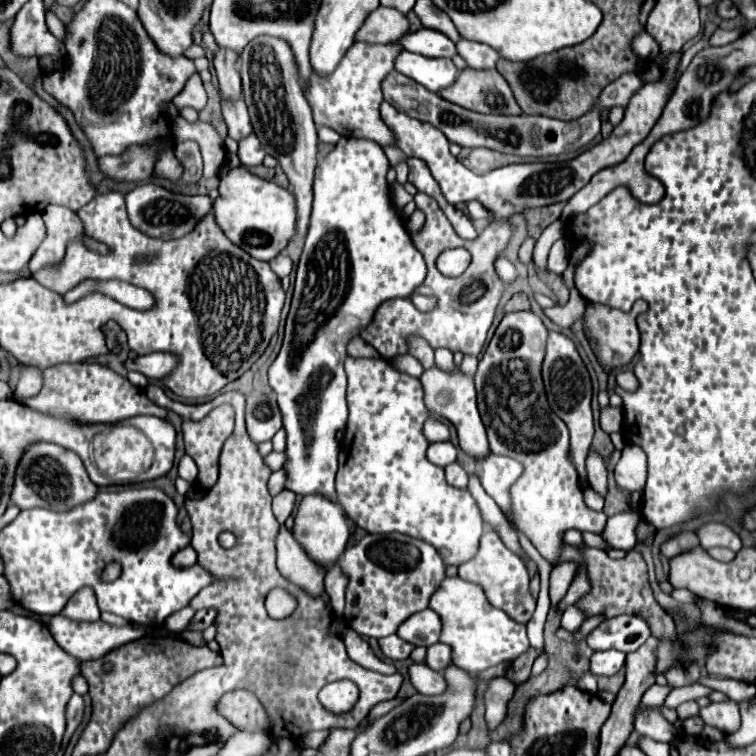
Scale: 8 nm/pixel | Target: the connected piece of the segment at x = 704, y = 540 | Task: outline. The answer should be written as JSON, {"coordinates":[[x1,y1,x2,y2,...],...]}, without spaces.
{"coordinates":[[708,523,708,525,700,527,696,531,696,535,698,535,700,545,704,549,710,549,710,547,728,547,734,553,738,553,740,547,742,547,740,537,730,527,726,527,724,523]]}

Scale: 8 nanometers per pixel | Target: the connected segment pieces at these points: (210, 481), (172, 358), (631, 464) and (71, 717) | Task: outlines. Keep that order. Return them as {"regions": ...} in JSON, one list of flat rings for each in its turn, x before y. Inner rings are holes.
{"regions":[[[230,405,216,407,212,413,206,415,204,421,186,421,182,425,186,453,196,461,198,471,200,471,198,481,196,481,196,489,206,493,216,483,216,479,218,479,218,457,220,457,224,441,232,435,232,431,234,431,234,411,232,411]],[[150,353,150,355,136,357,132,361,130,359,126,361,126,369,128,371,144,373,148,379,154,379,154,381,162,381,178,365,180,365,180,359,174,353]],[[624,447,622,457,614,469,616,483,628,491,642,491,646,479,646,459,640,447]],[[72,695,72,699,68,701,66,707,66,717,68,717,68,727,66,727,66,739,72,737,72,733,76,731,76,727,82,723,84,719,84,699,80,695]]]}

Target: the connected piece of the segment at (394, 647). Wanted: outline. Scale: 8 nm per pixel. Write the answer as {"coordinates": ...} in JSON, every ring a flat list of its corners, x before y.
{"coordinates":[[388,635,388,637,380,639,378,645,380,645,382,653,384,653,386,657,390,657,390,659,406,659,406,657,410,657,410,653,412,653,412,649,414,649,412,643,400,639,398,635]]}

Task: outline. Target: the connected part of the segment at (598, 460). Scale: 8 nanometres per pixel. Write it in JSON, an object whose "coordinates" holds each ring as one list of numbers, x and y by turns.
{"coordinates":[[588,451,586,457,586,471,588,471,588,483,592,489,596,489,600,495,606,493,606,465,602,461,602,455,598,451]]}

